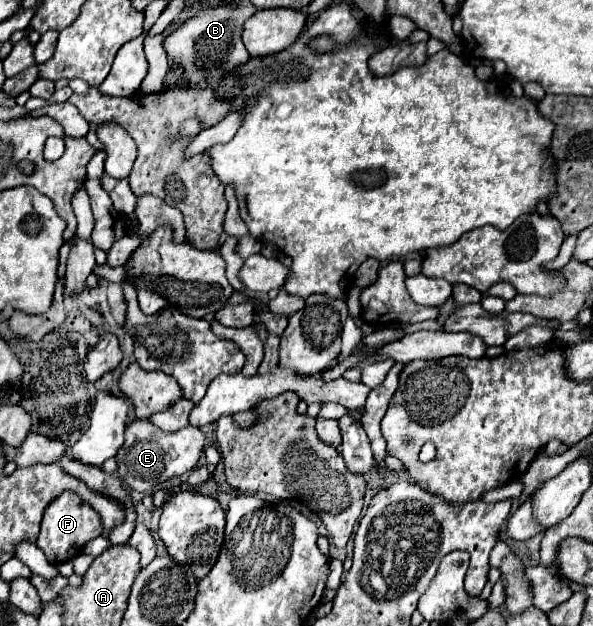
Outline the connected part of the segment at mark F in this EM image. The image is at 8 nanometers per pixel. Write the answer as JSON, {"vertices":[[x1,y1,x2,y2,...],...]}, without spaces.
{"vertices":[[62,491,44,509,42,527,40,527,40,535,38,535,36,543,44,551,48,563,60,565,60,563,66,563,66,561,78,557,82,553,84,545,88,541,96,539,98,535,102,535,102,523,100,523,98,513,88,503,84,503,78,493]]}

